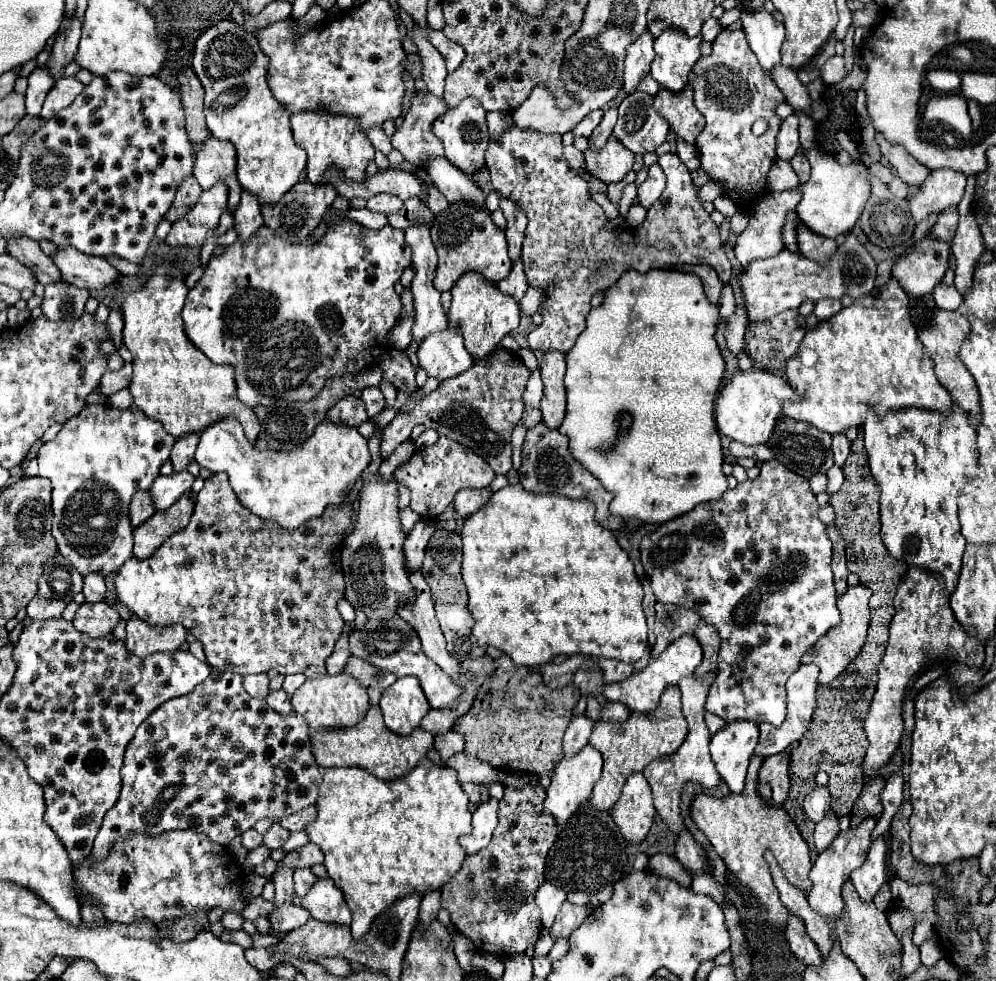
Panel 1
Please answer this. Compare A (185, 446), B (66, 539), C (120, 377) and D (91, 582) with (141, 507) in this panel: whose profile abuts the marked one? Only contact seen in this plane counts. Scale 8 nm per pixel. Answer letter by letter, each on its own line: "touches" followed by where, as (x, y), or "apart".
A: apart
B: touches (128, 506)
C: apart
D: apart

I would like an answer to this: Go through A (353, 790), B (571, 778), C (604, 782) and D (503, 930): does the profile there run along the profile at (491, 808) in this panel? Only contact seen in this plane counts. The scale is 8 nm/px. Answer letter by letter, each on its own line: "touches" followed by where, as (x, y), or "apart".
A: touches (464, 834)
B: apart
C: apart
D: touches (491, 833)

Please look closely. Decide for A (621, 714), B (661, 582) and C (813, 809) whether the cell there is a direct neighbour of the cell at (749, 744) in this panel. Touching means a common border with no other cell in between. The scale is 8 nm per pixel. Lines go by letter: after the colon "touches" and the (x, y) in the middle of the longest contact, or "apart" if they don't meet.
A: apart
B: touches (743, 719)
C: apart

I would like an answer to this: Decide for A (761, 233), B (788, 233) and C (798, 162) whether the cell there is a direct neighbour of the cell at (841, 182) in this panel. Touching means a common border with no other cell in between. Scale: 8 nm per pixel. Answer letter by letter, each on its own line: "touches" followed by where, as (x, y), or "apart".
A: touches (800, 198)
B: touches (797, 216)
C: touches (810, 165)

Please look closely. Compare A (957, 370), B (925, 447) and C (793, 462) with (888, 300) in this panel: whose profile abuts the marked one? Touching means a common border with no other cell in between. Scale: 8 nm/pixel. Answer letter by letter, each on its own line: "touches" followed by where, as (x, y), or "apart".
A: touches (933, 366)
B: touches (904, 408)
C: touches (809, 424)

